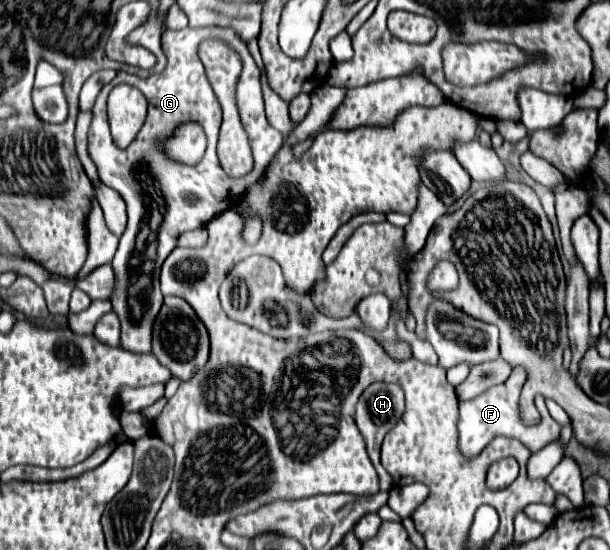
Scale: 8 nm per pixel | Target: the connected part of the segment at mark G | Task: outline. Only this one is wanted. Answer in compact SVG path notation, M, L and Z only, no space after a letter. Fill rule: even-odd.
M217 26L197 28L197 30L193 28L165 30L163 52L167 56L167 68L161 74L153 74L141 80L133 74L119 72L115 80L99 92L93 106L93 120L89 126L89 144L87 144L87 152L93 164L97 166L97 174L101 182L119 190L127 202L129 224L123 236L119 238L119 250L115 252L115 258L111 262L115 270L115 288L109 300L111 300L113 312L119 316L119 322L121 322L121 348L135 354L151 352L153 320L163 304L163 294L159 290L159 270L163 260L173 250L177 236L187 230L201 228L213 216L233 206L239 206L247 188L259 180L259 176L263 174L263 168L273 160L273 156L279 152L279 148L285 142L285 136L273 126L269 126L265 118L259 68L251 58L247 44L239 40L233 30L217 28ZM213 34L221 34L221 38L229 44L229 48L233 48L239 54L239 58L243 58L243 70L237 82L235 100L239 108L239 118L249 136L253 162L255 162L253 170L243 178L229 178L221 170L215 154L215 140L221 124L221 104L205 76L205 68L197 54L199 44L207 38L213 38ZM115 84L131 84L139 88L149 102L147 120L127 150L113 146L109 124L107 124L107 99L109 90ZM181 122L199 122L209 140L203 160L195 166L179 166L159 150L159 140L169 136L171 130L175 130L175 126L179 126ZM183 192L195 192L199 194L199 200L195 204L187 204L183 200ZM167 212L169 212L169 220L167 220Z

